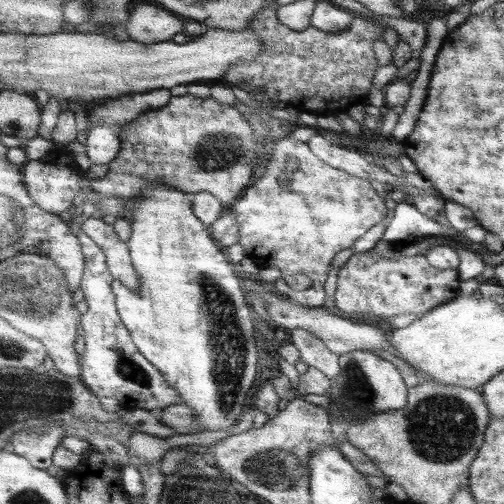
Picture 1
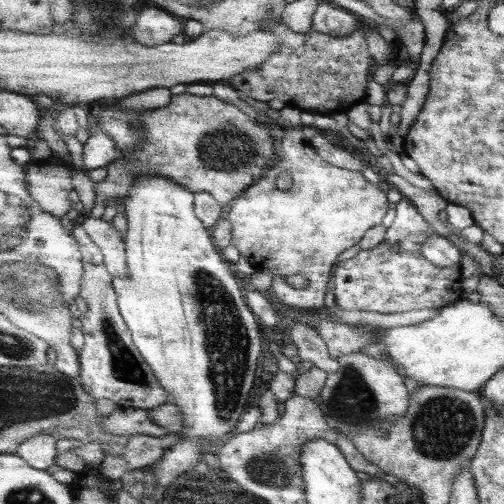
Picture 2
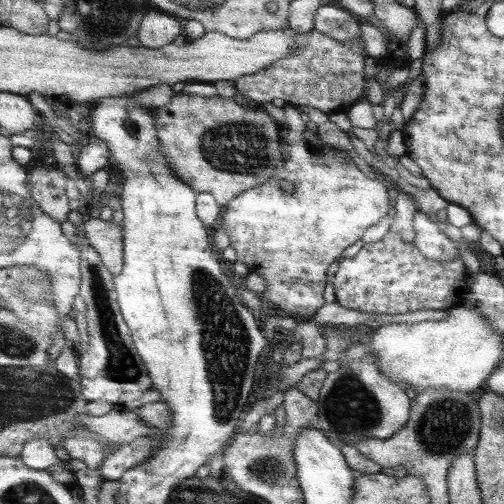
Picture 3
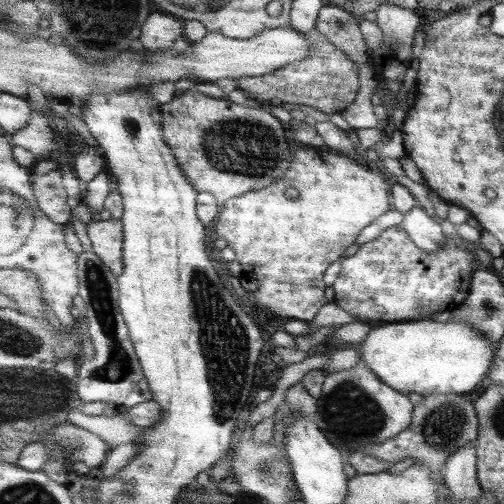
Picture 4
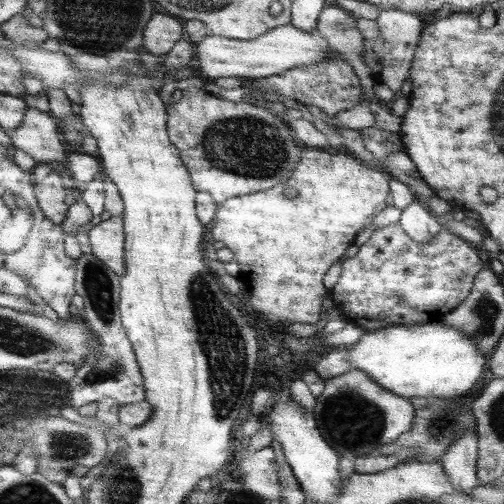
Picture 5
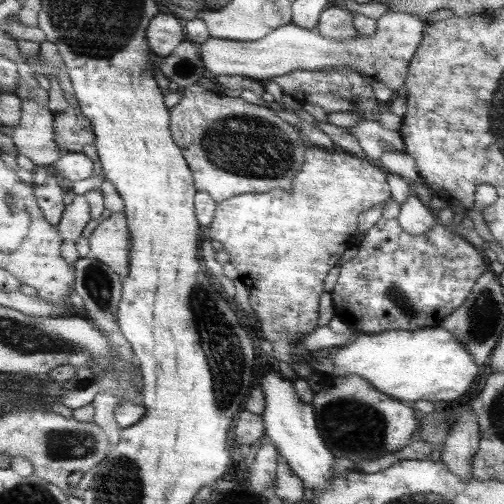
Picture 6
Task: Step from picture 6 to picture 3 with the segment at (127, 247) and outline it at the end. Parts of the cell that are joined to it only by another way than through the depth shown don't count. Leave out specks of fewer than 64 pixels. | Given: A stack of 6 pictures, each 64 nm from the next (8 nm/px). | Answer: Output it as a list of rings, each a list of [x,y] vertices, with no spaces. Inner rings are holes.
[[[91,218],[85,222],[87,238],[93,242],[93,246],[103,256],[103,262],[111,270],[111,274],[121,276],[123,274],[123,226],[117,226],[113,222],[105,222],[99,218]]]

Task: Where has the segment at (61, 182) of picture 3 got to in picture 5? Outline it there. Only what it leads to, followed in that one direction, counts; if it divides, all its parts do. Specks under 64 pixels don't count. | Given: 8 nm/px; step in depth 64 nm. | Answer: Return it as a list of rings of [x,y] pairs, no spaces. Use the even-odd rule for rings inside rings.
[[[51,172],[47,178],[35,182],[35,194],[41,206],[41,212],[57,226],[63,226],[69,214],[69,206],[67,206],[67,198],[71,192],[65,190],[63,180],[57,172]]]

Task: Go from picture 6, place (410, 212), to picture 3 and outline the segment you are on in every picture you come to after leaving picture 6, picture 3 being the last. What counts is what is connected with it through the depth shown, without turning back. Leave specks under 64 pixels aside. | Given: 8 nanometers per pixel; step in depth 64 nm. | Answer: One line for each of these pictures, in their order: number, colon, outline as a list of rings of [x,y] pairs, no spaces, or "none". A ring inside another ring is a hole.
3: [[[415,214],[413,218],[415,228],[415,248],[427,258],[435,262],[451,262],[457,258],[455,242],[449,240],[443,232],[437,230],[437,226],[427,220],[423,214]]]
4: [[[413,208],[405,214],[401,228],[409,240],[425,254],[435,254],[445,246],[445,236],[441,234],[441,224],[437,218],[431,218],[423,208]]]
5: [[[411,202],[409,208],[405,208],[401,212],[399,226],[413,242],[417,242],[421,246],[429,244],[441,232],[437,218],[431,216],[429,210],[419,202]]]

